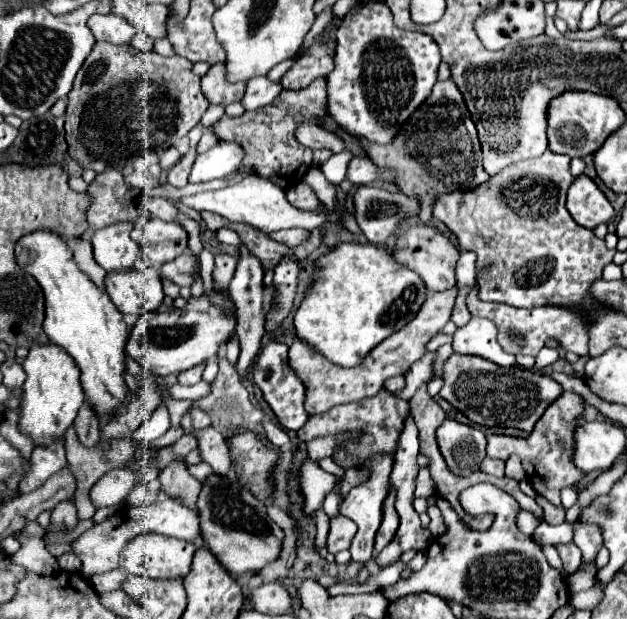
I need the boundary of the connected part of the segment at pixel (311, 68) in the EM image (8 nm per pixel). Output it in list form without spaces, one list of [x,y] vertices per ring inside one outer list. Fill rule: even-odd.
[[[318,38],[314,46],[304,54],[296,64],[282,76],[280,84],[286,90],[300,90],[312,84],[316,78],[326,78],[334,70],[334,38],[328,40],[326,46],[320,46]],[[308,56],[308,58],[304,58]]]

